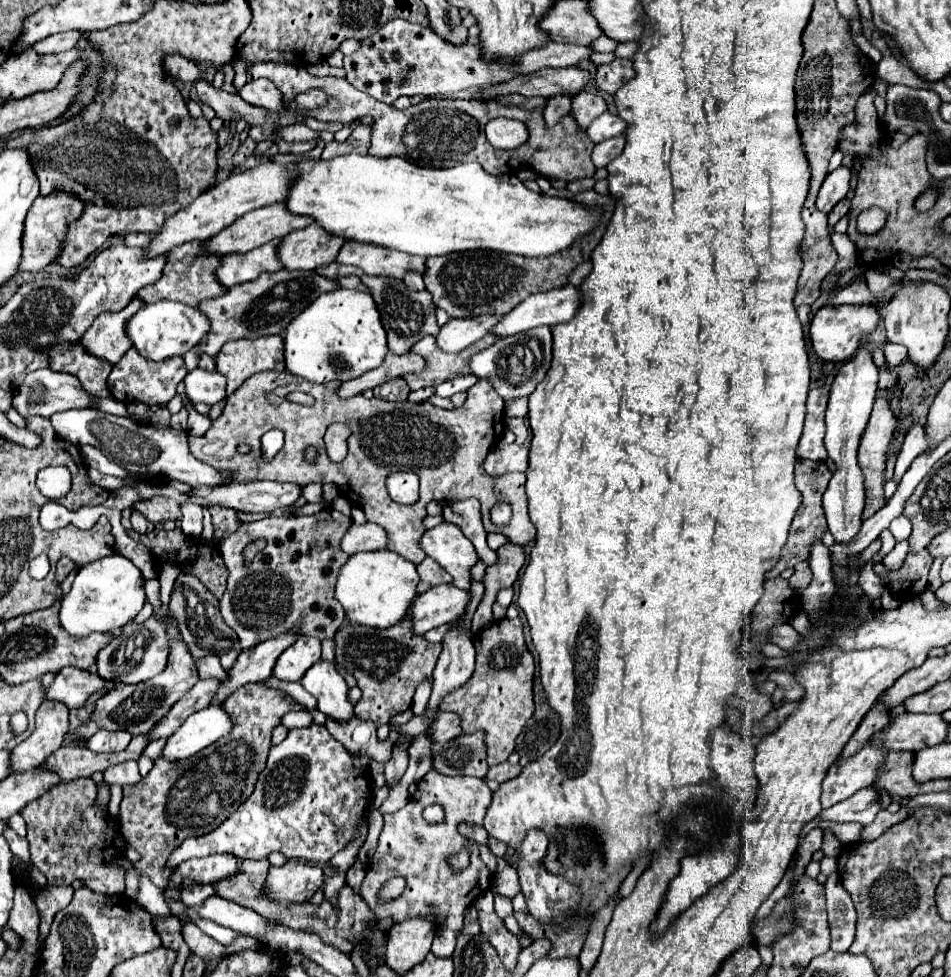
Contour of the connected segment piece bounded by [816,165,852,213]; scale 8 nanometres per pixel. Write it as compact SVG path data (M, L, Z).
M840 165L838 169L834 169L832 173L828 173L828 177L824 179L822 187L820 187L820 193L818 193L818 199L816 199L816 207L824 213L830 213L832 207L846 197L848 189L850 189L850 177L852 177L852 171L844 165Z

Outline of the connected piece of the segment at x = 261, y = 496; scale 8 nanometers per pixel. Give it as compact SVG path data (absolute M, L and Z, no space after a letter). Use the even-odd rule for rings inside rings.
M252 481L232 483L216 489L194 489L194 503L198 505L224 505L236 511L272 513L280 507L292 507L302 497L302 485L278 481Z

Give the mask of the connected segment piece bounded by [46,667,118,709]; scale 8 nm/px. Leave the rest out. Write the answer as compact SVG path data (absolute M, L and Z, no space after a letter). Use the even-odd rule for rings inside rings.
M64 667L56 675L52 687L46 689L46 699L60 701L66 703L68 707L80 709L86 705L90 695L110 693L112 689L116 689L116 685L118 685L116 681L104 679L98 673L90 673L76 667Z

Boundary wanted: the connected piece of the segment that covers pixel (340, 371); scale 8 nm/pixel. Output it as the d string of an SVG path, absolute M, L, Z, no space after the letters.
M336 289L320 295L286 329L284 355L286 369L312 383L348 381L382 365L388 353L388 339L382 327L380 311L370 293Z

